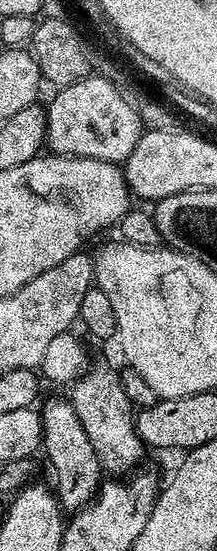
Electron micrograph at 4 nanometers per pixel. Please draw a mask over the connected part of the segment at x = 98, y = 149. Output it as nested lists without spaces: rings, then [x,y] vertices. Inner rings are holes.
[[[88,76],[80,82],[74,82],[68,86],[56,89],[55,99],[46,103],[47,135],[46,145],[55,156],[70,156],[72,158],[92,158],[102,162],[116,164],[126,163],[128,156],[133,152],[135,145],[139,143],[141,123],[139,114],[129,101],[128,95],[119,91],[120,87],[107,78],[100,76]]]

